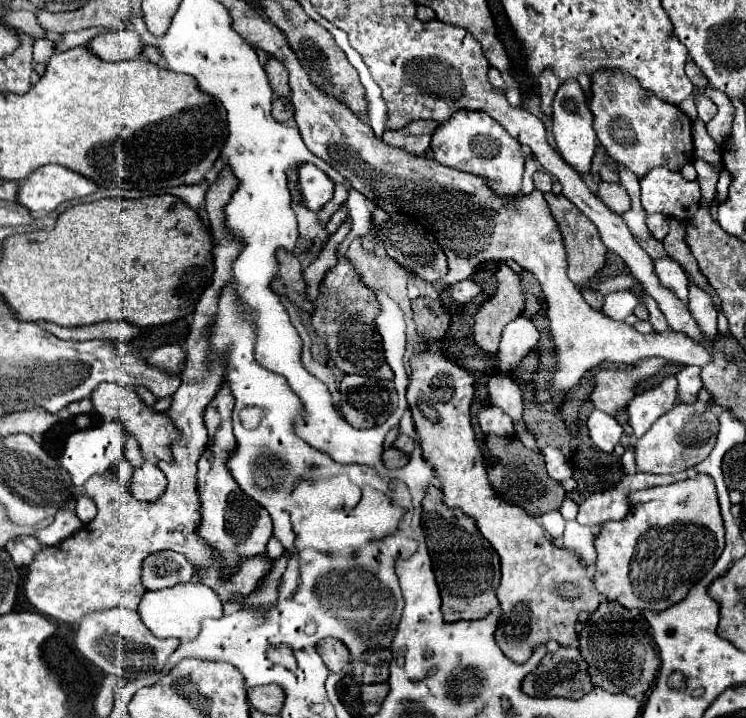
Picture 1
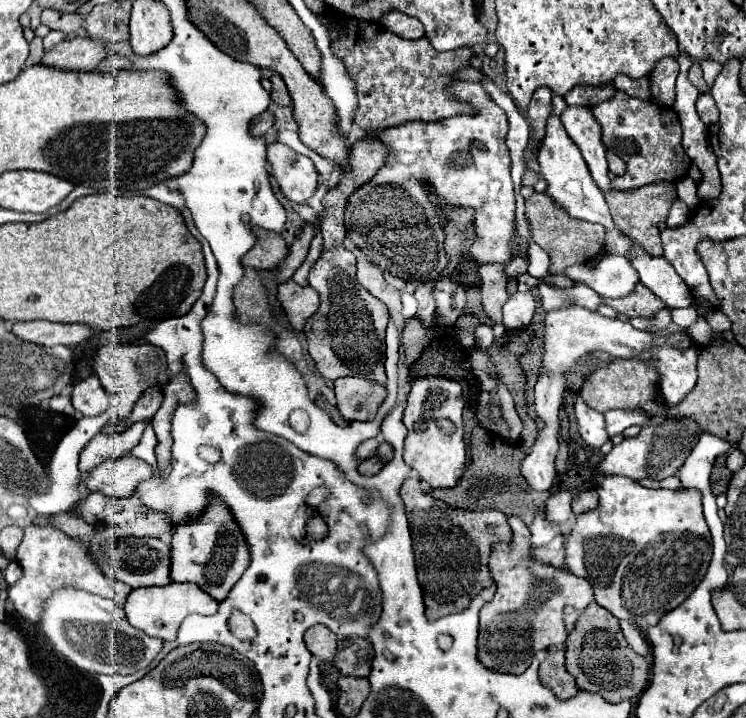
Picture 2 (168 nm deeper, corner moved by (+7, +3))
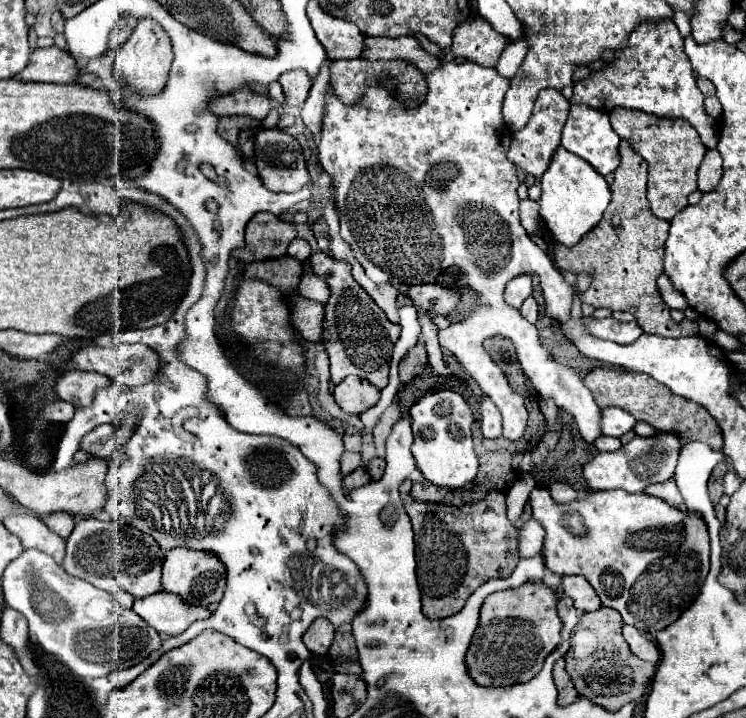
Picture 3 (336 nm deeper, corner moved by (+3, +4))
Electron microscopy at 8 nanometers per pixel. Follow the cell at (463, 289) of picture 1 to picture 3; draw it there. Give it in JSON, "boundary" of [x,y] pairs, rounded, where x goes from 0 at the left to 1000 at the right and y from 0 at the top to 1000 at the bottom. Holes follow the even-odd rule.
{"boundary":[[[579,394],[547,400],[547,414],[552,416],[552,422],[558,428],[579,430],[590,439],[601,439],[617,419],[617,408],[611,403],[592,400],[592,397],[579,397]]]}

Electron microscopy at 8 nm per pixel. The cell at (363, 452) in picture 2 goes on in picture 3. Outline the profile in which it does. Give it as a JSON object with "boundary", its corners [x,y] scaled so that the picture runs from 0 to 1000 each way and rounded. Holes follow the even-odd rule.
{"boundary":[[[469,628],[458,631],[458,636],[456,636],[458,662],[466,662],[466,659],[472,659],[480,650],[483,650],[483,631],[469,631]]]}

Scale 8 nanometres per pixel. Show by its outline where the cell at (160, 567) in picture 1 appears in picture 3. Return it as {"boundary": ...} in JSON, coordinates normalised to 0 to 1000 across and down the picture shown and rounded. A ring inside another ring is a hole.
{"boundary":[[[126,720],[107,723],[88,753],[86,795],[113,809],[121,809],[123,815],[145,826],[172,823],[182,834],[212,826],[220,770],[209,756],[198,762],[185,756],[180,751],[182,745],[190,745],[190,742],[158,726],[137,726]]]}

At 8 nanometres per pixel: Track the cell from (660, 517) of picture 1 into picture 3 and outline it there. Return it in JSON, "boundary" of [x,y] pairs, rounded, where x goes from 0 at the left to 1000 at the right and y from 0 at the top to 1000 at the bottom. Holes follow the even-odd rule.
{"boundary":[[[718,678],[710,687],[713,720],[729,734],[729,784],[740,798],[748,801],[780,801],[796,818],[810,845],[826,848],[836,868],[858,879],[885,879],[928,843],[938,818],[946,809],[952,792],[952,759],[949,737],[933,714],[917,714],[901,709],[887,695],[863,689],[863,687],[836,687],[823,684],[794,684],[783,695],[769,695],[764,701],[745,701],[737,692],[737,684]]]}

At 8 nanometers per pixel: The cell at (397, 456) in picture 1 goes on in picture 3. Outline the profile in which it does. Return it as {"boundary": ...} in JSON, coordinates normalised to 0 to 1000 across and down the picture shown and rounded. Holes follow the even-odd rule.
{"boundary":[[[477,653],[477,656],[472,656],[469,662],[464,662],[461,664],[461,684],[469,684],[469,681],[477,681],[477,678],[485,678],[485,675],[491,675],[496,670],[496,662],[491,659],[491,653]]]}

